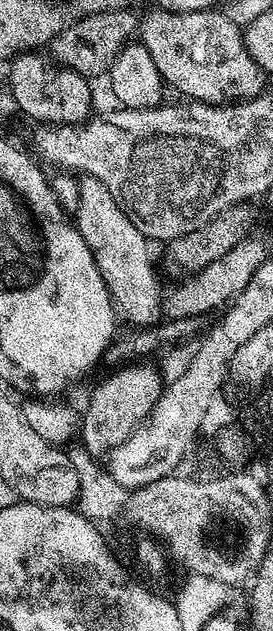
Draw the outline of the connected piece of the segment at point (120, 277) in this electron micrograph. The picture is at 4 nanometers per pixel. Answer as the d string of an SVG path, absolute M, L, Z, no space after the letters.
M80 176L78 180L79 202L73 220L81 231L81 239L85 239L89 251L93 253L101 279L111 292L111 304L115 306L118 316L128 321L128 326L154 326L160 320L165 293L159 290L148 237L133 227L129 215L117 207L117 199L109 195L109 187L105 187L101 179Z

